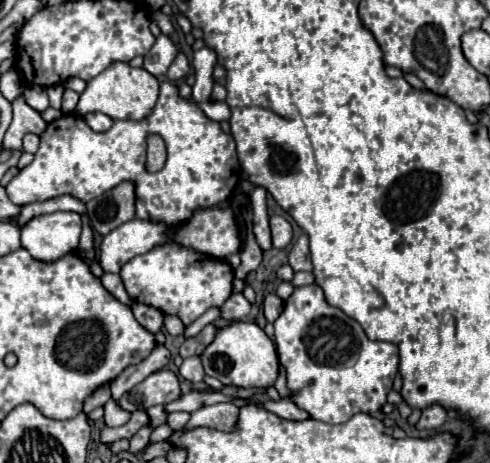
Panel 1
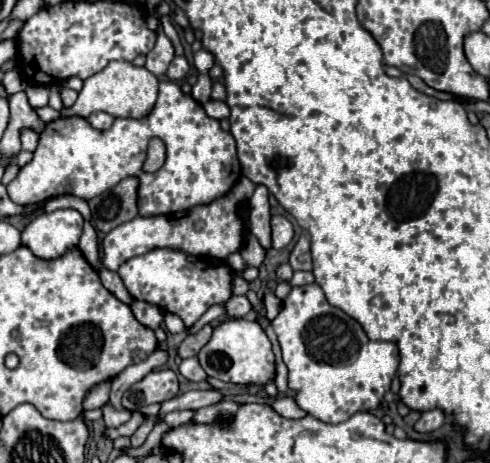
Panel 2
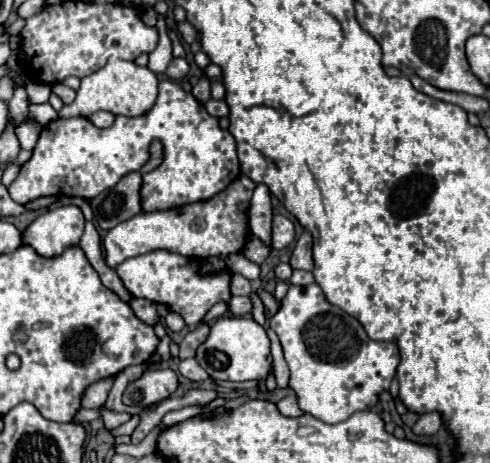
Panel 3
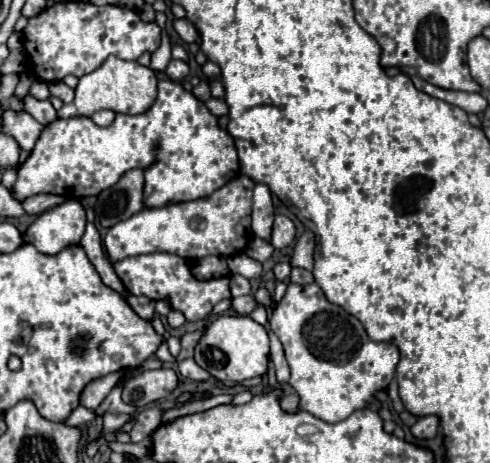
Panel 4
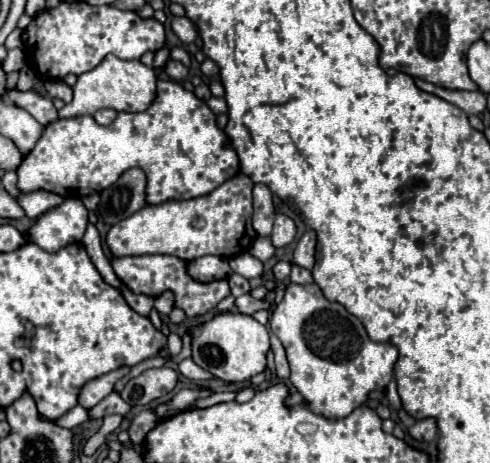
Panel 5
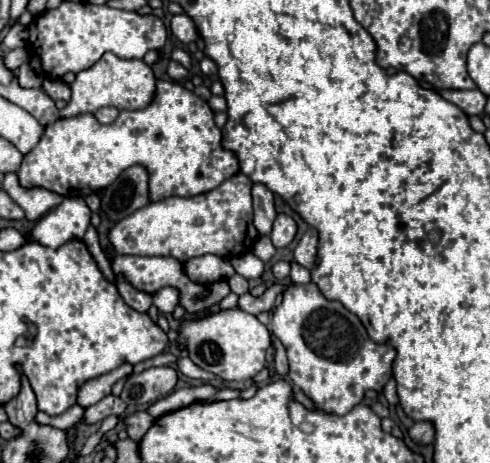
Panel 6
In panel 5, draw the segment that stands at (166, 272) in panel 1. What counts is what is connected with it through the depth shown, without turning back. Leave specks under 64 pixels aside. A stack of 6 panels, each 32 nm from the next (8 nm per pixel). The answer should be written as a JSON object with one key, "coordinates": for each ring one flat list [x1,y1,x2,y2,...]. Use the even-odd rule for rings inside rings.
{"coordinates":[[128,256,128,258,116,258,112,260,112,268,116,272,116,276,122,280,122,284,126,288,130,288,136,294,146,294,152,298,158,298,164,292,172,292,174,294,174,306,184,310,184,314,188,318,196,318,196,316,204,316,206,312,210,312,222,298,230,296,230,288,228,288,228,280,212,280,210,284,202,284,198,280,194,280,188,274,188,262,180,260,178,256]]}

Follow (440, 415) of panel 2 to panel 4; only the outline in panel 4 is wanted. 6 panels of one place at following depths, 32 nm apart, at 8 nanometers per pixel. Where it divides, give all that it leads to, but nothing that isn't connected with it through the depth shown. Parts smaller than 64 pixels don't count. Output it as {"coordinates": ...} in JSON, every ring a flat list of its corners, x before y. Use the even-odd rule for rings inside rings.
{"coordinates":[[430,414,430,416,418,418,418,422,412,426,412,434,416,438,434,438,438,428,440,428,440,418]]}

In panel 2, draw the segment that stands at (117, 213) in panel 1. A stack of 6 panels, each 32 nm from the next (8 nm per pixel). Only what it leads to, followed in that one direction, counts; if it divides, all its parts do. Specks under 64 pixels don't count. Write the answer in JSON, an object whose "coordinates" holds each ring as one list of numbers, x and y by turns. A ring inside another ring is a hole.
{"coordinates":[[126,178,118,186,114,186,114,190,108,190,92,198,88,202,92,212,92,226,98,232,108,234,112,228,132,220,138,214,136,188,138,188,138,180]]}

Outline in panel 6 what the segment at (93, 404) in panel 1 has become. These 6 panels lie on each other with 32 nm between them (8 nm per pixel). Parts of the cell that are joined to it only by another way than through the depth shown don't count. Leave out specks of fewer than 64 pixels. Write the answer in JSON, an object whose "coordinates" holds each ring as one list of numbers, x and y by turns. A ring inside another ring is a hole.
{"coordinates":[[122,364,120,368,104,374,104,376,98,376,98,378,94,378,94,380,88,380,88,382,80,388,80,392,78,392,78,404,80,404,82,408,88,408,88,406,100,402,104,396,108,396,108,394,112,392,114,382,120,380,120,378,124,378,124,376,128,376,130,372,132,372,132,366,130,366,130,364]]}

